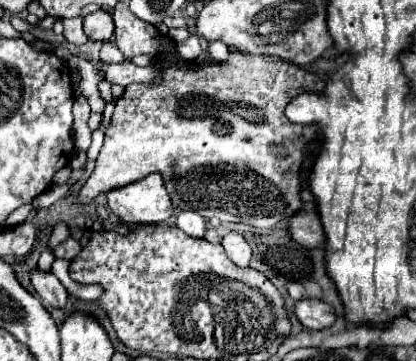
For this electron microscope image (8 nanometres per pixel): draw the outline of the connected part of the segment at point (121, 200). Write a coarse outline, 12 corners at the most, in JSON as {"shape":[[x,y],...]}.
{"shape":[[152,173],[106,193],[126,223],[158,225],[172,217],[162,177]]}

